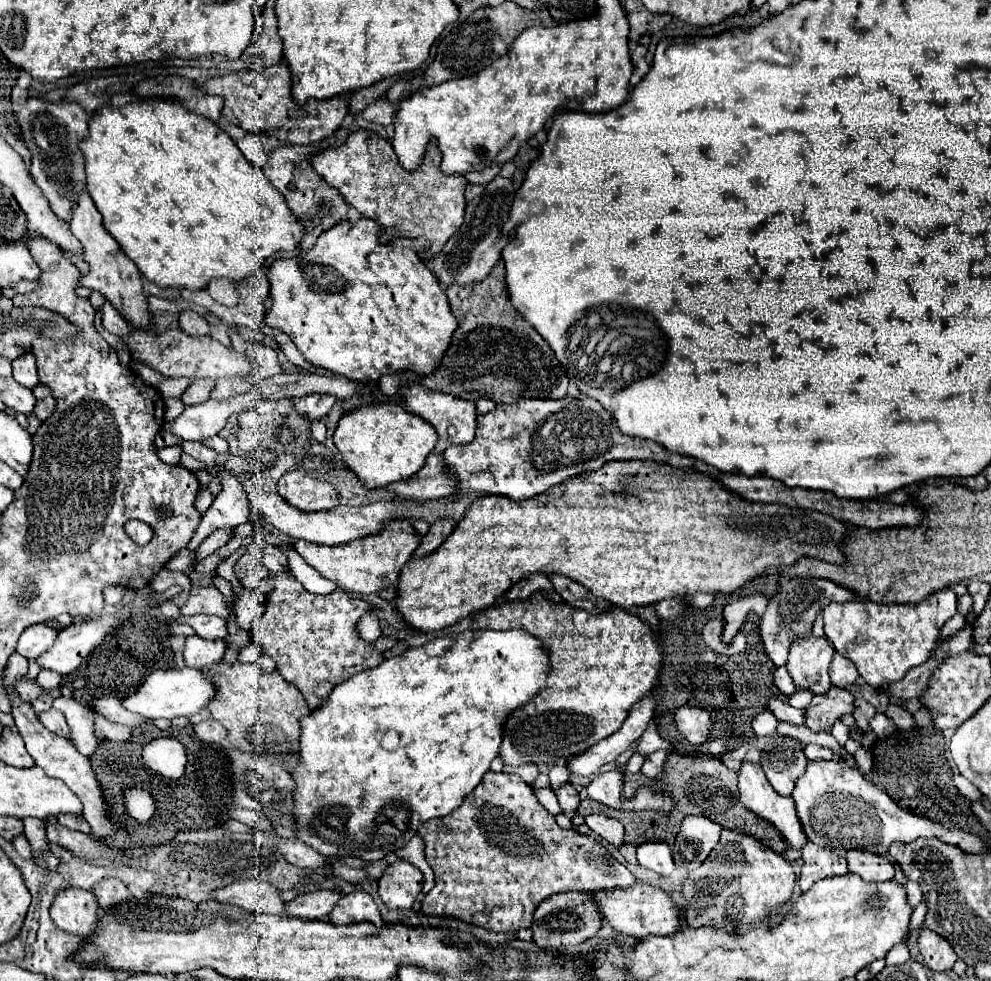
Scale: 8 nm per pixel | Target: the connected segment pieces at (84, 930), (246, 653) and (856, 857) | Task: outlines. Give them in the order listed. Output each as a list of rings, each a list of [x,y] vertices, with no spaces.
[[[67,887],[59,891],[49,907],[51,921],[81,939],[87,939],[97,927],[99,903],[91,891],[79,887]]]
[[[249,641],[249,645],[245,647],[245,649],[241,649],[241,653],[239,653],[239,661],[243,661],[243,663],[253,663],[253,661],[257,661],[259,659],[259,655],[261,655],[263,651],[259,649],[259,645],[255,645],[255,641]]]
[[[847,851],[847,865],[863,881],[891,881],[895,873],[895,865],[887,857],[869,851]]]

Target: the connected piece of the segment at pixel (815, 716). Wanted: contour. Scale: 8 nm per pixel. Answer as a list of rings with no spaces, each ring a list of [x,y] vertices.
[[[831,687],[825,695],[817,695],[805,709],[805,725],[819,733],[827,731],[841,715],[853,713],[853,695],[845,689]]]

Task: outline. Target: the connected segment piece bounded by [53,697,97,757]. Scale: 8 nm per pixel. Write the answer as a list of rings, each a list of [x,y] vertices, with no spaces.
[[[65,697],[55,699],[53,707],[59,709],[67,717],[67,725],[71,731],[69,739],[75,745],[75,749],[81,755],[89,757],[97,747],[97,737],[95,737],[95,727],[93,727],[95,713],[87,709],[85,705],[77,703],[75,699],[65,699]]]

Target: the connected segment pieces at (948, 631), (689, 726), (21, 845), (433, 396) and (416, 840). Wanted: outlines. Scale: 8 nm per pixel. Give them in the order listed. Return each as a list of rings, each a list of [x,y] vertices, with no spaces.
[[[959,613],[957,615],[953,615],[945,625],[943,625],[943,629],[941,629],[941,635],[939,635],[939,641],[935,643],[935,649],[943,643],[943,641],[947,641],[947,637],[953,637],[961,627],[965,625],[965,617],[961,617]]]
[[[681,707],[675,713],[677,729],[689,743],[705,743],[709,737],[711,719],[709,713],[697,707]]]
[[[21,833],[21,837],[17,837],[17,839],[13,841],[13,847],[17,849],[19,855],[23,855],[23,858],[31,859],[31,857],[33,857],[33,853],[31,853],[31,845],[29,845],[25,833]]]
[[[407,381],[403,385],[403,391],[399,391],[395,395],[395,399],[403,401],[403,405],[409,413],[415,413],[415,415],[423,417],[425,421],[431,421],[431,425],[437,429],[437,433],[439,433],[439,441],[435,445],[437,455],[443,455],[443,451],[451,445],[467,445],[473,441],[473,437],[475,437],[475,403],[461,401],[457,397],[451,397],[451,395],[445,395],[439,391],[423,389],[423,385],[417,381]]]
[[[415,835],[403,849],[397,851],[397,855],[399,855],[403,861],[409,861],[409,863],[413,863],[417,869],[421,869],[421,873],[423,873],[423,877],[425,877],[425,887],[423,887],[421,891],[427,893],[427,891],[431,889],[431,885],[433,885],[433,871],[431,871],[431,867],[427,865],[425,855],[423,855],[423,839],[421,839],[419,835]]]

